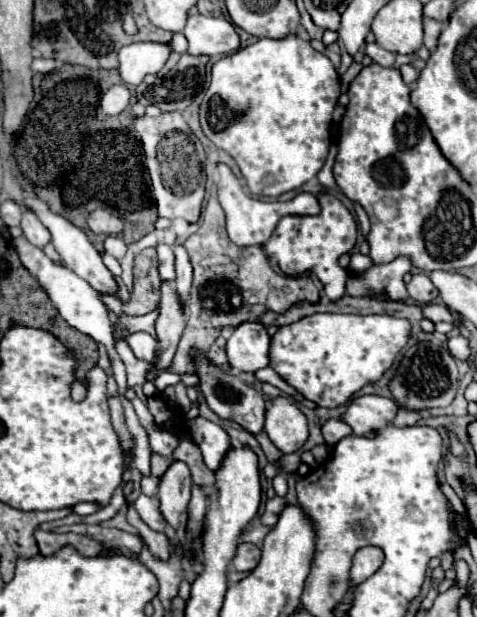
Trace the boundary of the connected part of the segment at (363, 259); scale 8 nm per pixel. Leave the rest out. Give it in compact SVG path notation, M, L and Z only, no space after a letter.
M352 254L352 260L350 260L350 266L348 270L354 270L354 272L364 272L372 266L372 260L364 254Z

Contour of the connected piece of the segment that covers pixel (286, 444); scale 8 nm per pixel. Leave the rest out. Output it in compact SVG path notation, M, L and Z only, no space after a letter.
M284 396L270 402L264 430L282 454L298 452L308 440L306 416Z

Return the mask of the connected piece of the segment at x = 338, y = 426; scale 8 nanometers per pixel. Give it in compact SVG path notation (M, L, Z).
M328 420L324 426L322 426L322 434L326 438L326 444L334 446L338 440L346 438L346 436L352 436L352 428L348 424L342 424L342 420Z

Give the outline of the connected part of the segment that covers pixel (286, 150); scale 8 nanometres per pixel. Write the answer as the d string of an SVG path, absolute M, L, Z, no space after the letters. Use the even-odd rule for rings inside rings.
M294 34L286 36L284 40L260 38L256 44L240 48L234 54L224 56L222 60L218 60L212 66L212 82L210 82L210 88L208 88L208 92L204 96L204 102L200 106L200 122L202 122L204 134L218 148L226 150L236 160L236 164L240 166L242 176L244 176L244 180L246 180L246 184L248 184L248 188L250 188L250 192L254 196L280 196L280 194L284 194L288 190L294 190L294 188L302 186L304 182L308 182L310 178L314 178L322 170L322 166L326 162L326 156L328 156L328 148L330 148L330 122L332 122L332 112L334 112L334 108L338 104L338 98L340 98L340 76L338 76L336 68L332 66L332 62L322 52L316 52L310 46L310 42L300 40Z

